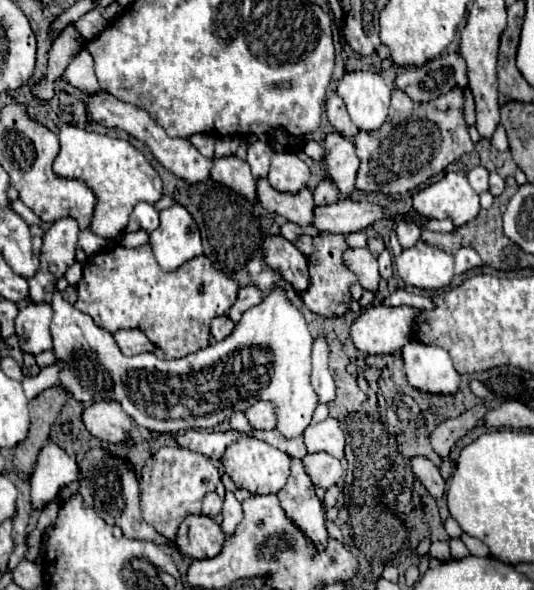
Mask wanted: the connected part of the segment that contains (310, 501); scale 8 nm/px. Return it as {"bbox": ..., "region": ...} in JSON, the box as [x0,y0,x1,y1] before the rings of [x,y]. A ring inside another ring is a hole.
{"bbox":[276,456,328,548],"region":[[[292,456],[290,460],[292,468],[288,482],[276,494],[280,506],[284,508],[288,520],[292,520],[292,524],[296,524],[300,532],[304,532],[304,536],[308,536],[308,540],[312,540],[316,548],[326,548],[328,532],[320,498],[314,492],[310,476],[304,472],[302,460]]]}

